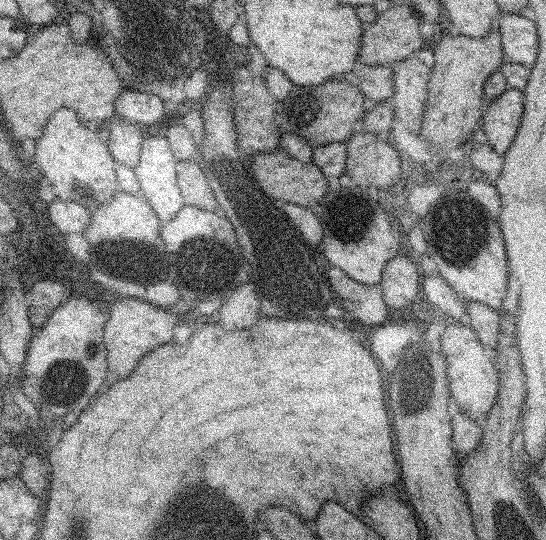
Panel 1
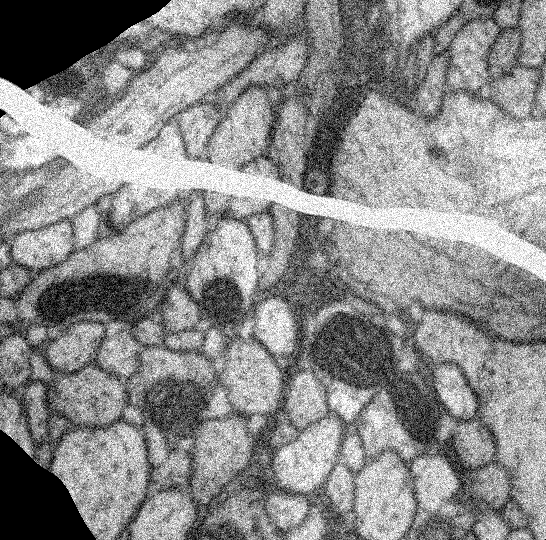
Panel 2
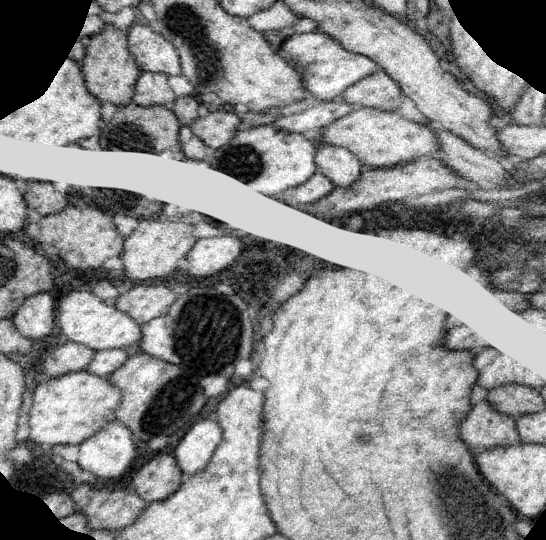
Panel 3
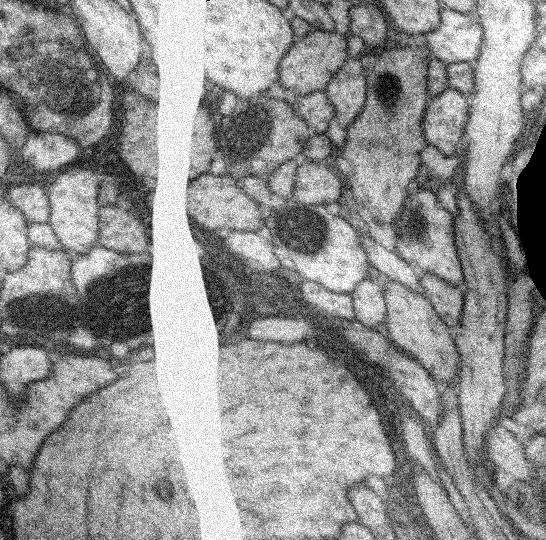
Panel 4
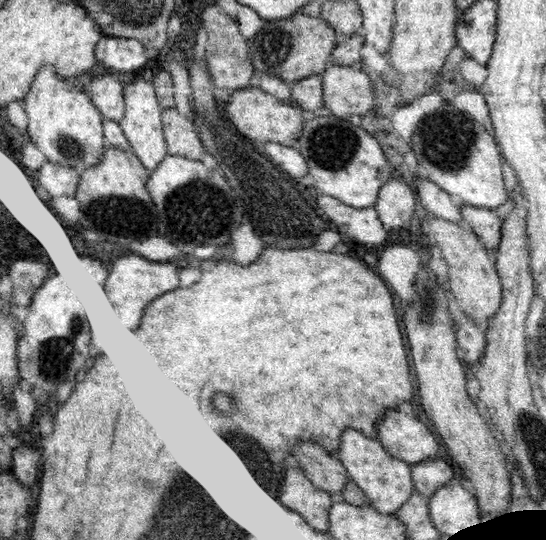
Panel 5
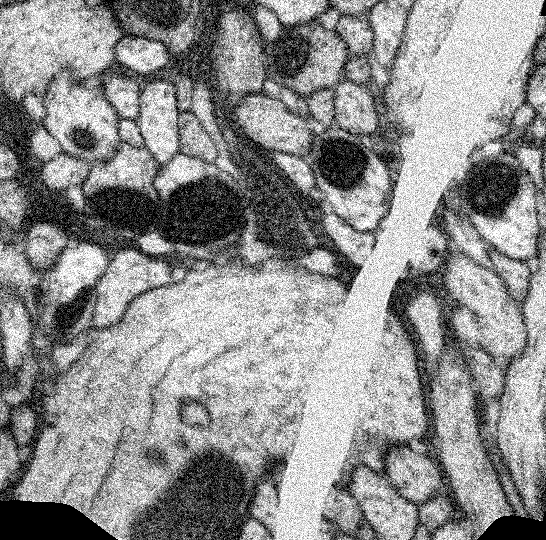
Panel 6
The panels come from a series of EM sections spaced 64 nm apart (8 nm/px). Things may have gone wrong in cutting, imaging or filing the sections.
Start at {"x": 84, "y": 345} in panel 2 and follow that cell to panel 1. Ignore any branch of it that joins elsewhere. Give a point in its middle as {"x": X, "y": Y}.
{"x": 410, "y": 96}

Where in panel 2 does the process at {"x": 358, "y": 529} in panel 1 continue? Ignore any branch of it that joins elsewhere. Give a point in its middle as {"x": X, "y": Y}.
{"x": 468, "y": 70}

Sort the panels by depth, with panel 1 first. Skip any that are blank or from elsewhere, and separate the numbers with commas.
1, 5, 6, 4, 3, 2

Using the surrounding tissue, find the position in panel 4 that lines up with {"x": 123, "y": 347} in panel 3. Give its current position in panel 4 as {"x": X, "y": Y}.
{"x": 63, "y": 244}

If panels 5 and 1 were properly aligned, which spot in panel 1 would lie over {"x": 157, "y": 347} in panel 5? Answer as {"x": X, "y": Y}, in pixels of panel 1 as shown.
{"x": 143, "y": 398}

